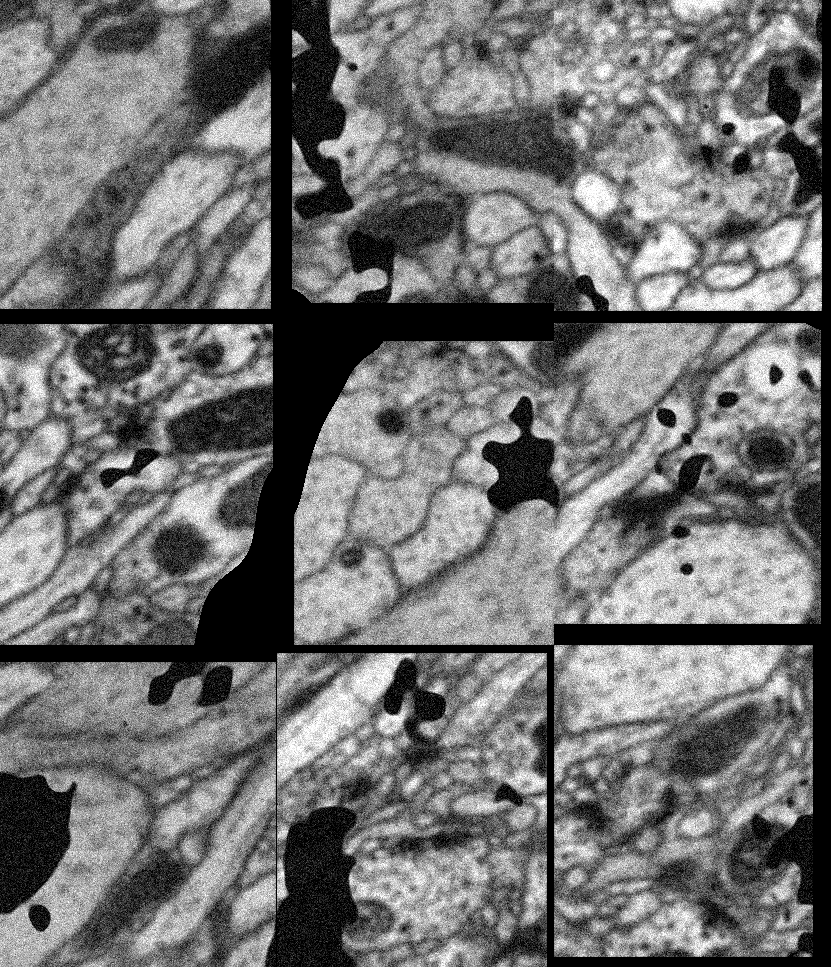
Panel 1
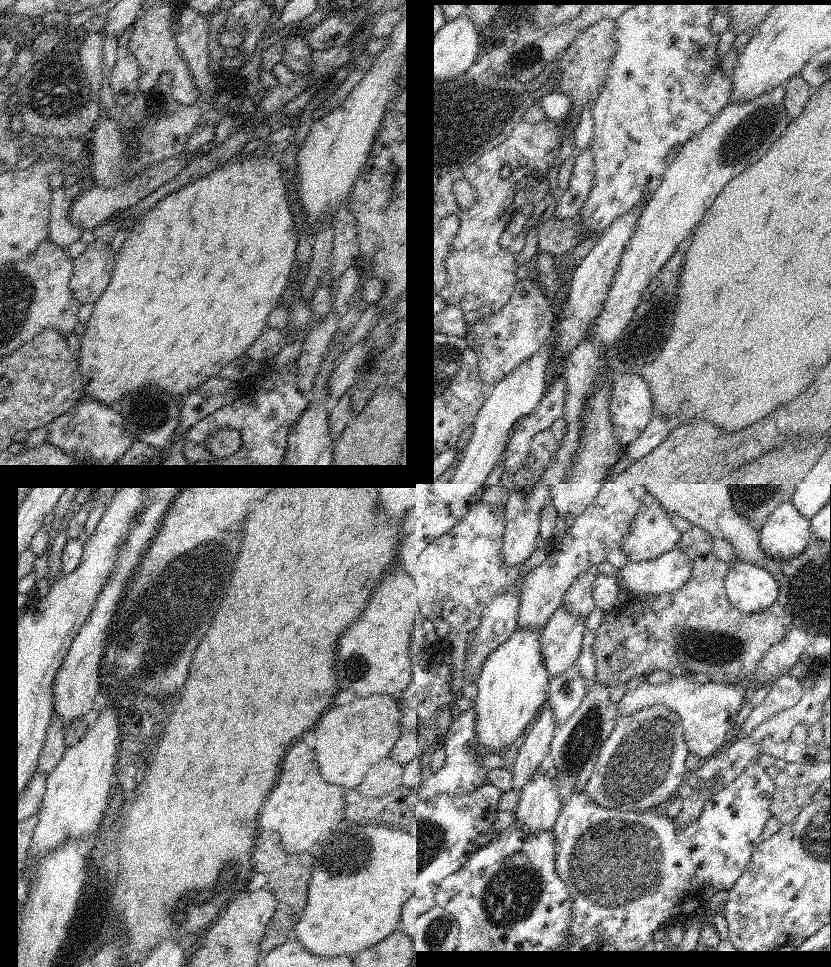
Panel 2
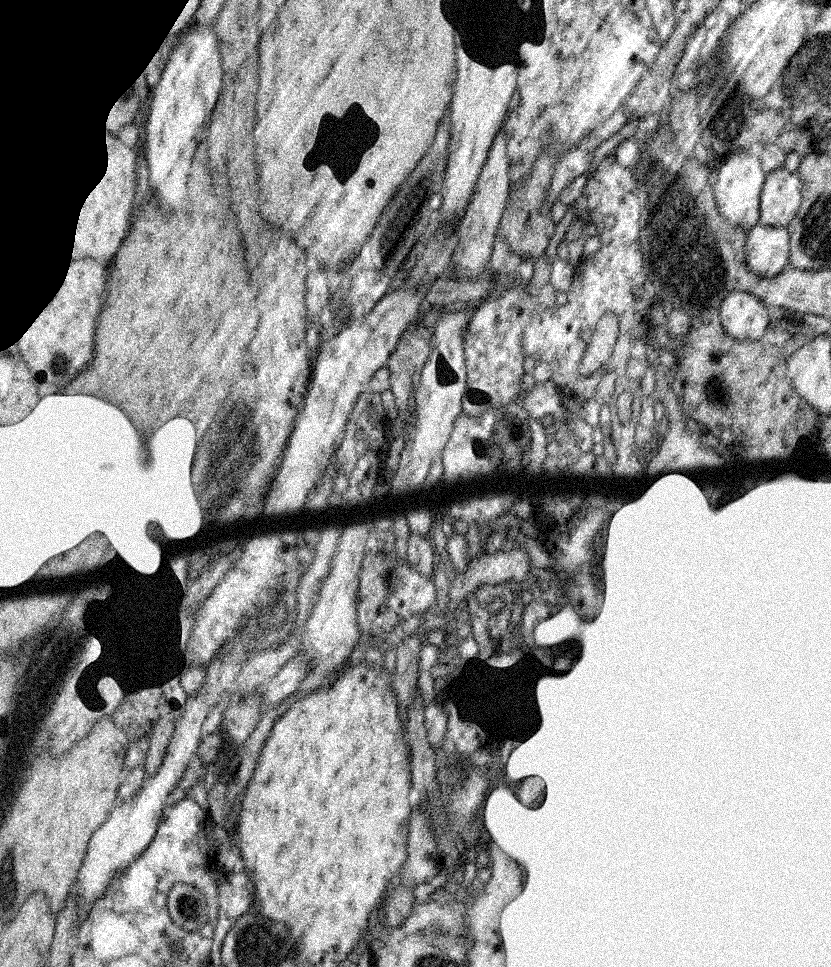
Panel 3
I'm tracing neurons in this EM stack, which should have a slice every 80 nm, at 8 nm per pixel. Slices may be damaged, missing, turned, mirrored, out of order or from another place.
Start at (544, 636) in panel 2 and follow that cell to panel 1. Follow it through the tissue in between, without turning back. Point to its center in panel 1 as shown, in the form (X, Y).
(775, 246)

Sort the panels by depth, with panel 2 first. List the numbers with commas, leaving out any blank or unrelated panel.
2, 3, 1

